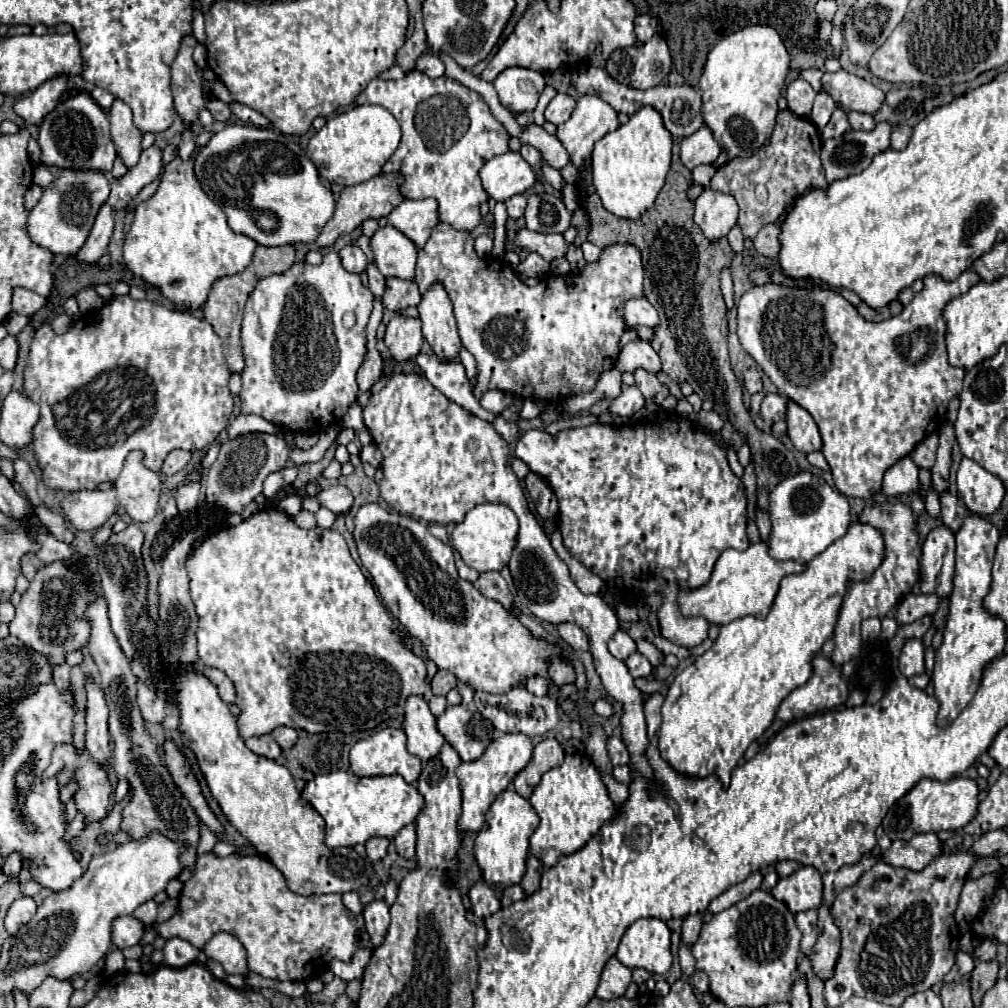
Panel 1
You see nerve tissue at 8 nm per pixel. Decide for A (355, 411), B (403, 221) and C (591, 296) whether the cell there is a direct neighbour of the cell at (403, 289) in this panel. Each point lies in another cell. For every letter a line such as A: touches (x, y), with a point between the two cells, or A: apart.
A: apart
B: apart
C: touches (417, 287)

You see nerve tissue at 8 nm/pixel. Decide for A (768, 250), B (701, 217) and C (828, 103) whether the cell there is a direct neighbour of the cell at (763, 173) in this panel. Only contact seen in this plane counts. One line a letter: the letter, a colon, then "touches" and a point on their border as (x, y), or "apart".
A: touches (761, 228)
B: touches (731, 195)
C: touches (813, 124)

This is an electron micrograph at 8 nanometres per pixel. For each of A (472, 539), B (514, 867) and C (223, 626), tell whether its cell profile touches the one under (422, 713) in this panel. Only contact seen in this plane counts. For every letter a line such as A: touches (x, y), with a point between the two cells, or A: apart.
A: apart
B: apart
C: touches (408, 699)

